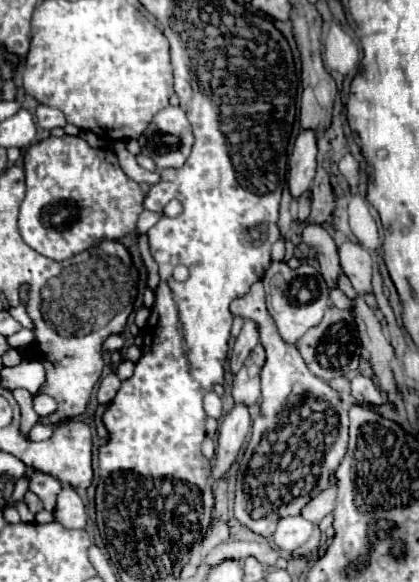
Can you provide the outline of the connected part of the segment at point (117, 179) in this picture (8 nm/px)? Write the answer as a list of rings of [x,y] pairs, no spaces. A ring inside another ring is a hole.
[[[71,135],[47,137],[27,149],[27,193],[19,213],[19,231],[31,249],[63,261],[95,247],[99,241],[119,239],[135,231],[137,217],[143,211],[143,191],[117,163],[109,161],[117,161],[111,151],[95,149],[81,137]],[[131,207],[137,213],[133,217]]]

